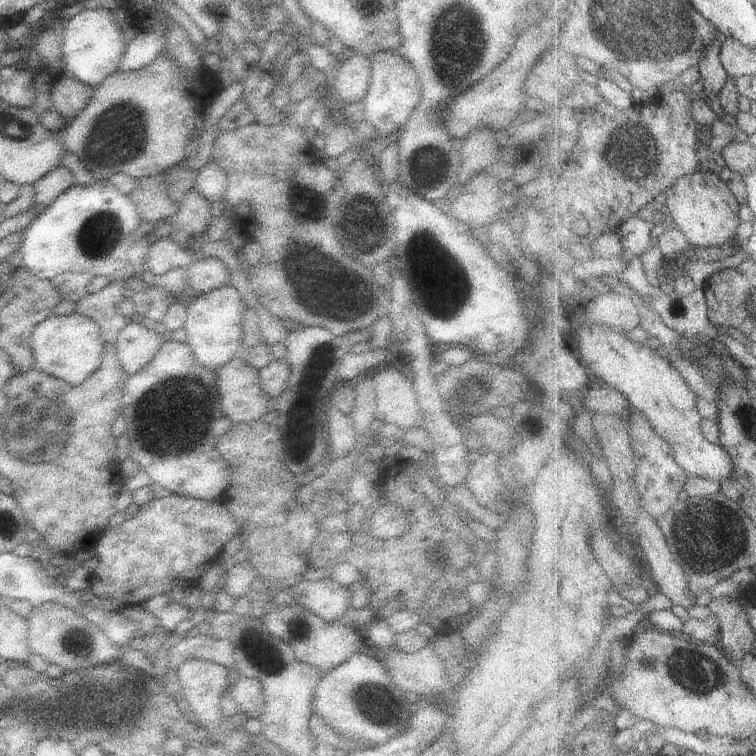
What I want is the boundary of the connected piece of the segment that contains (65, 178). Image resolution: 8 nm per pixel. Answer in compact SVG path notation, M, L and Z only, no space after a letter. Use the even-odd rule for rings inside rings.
M55 166L33 185L34 202L41 208L49 206L57 196L61 196L69 186L73 186L74 178L68 168Z

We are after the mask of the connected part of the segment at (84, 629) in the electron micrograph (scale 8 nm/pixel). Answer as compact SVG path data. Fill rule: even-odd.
M47 601L32 607L29 620L26 621L29 650L39 654L49 664L61 666L63 672L79 670L79 668L95 668L99 664L122 662L124 650L116 647L93 622L85 620L81 614L65 608L59 602Z

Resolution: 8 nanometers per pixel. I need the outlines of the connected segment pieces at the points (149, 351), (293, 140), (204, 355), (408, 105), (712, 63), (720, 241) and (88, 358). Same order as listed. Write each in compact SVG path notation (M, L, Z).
M128 322L117 336L113 346L117 360L128 376L139 372L152 360L163 342L157 332L147 329L143 322Z
M289 102L284 108L285 118L275 126L253 121L242 127L233 124L221 130L206 158L225 172L227 188L222 198L242 222L241 229L246 237L261 249L262 255L247 279L262 312L281 321L291 318L301 326L321 326L340 337L355 330L372 328L381 315L385 293L375 282L372 270L345 256L343 247L337 242L335 218L344 195L342 180L339 173L325 167L303 124L299 127L285 124L291 114L302 112L302 109Z
M225 284L205 294L194 295L197 300L186 306L187 312L182 326L185 342L190 346L195 360L215 373L236 356L242 346L242 314L246 306L241 297L241 293L233 285Z
M379 50L368 58L371 62L371 76L367 92L361 101L363 109L360 118L370 124L381 137L397 134L421 100L421 83L406 57L391 50Z
M722 38L715 39L711 46L706 48L699 64L701 76L704 80L703 92L708 101L717 99L719 92L723 90L730 77L721 62L722 43Z
M697 171L681 177L678 182L666 191L665 209L672 217L673 224L679 227L687 236L692 248L720 247L731 250L737 236L740 199L729 190L717 173Z
M75 312L69 315L49 315L34 328L31 338L34 366L49 376L69 382L71 386L81 384L93 374L94 370L97 370L103 346L104 342L99 336L97 324Z

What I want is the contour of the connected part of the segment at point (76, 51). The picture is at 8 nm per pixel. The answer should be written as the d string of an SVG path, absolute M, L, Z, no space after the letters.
M84 7L69 22L66 22L62 29L60 51L64 72L85 86L98 87L121 62L127 47L123 39L124 31L119 30L109 9L91 10Z

